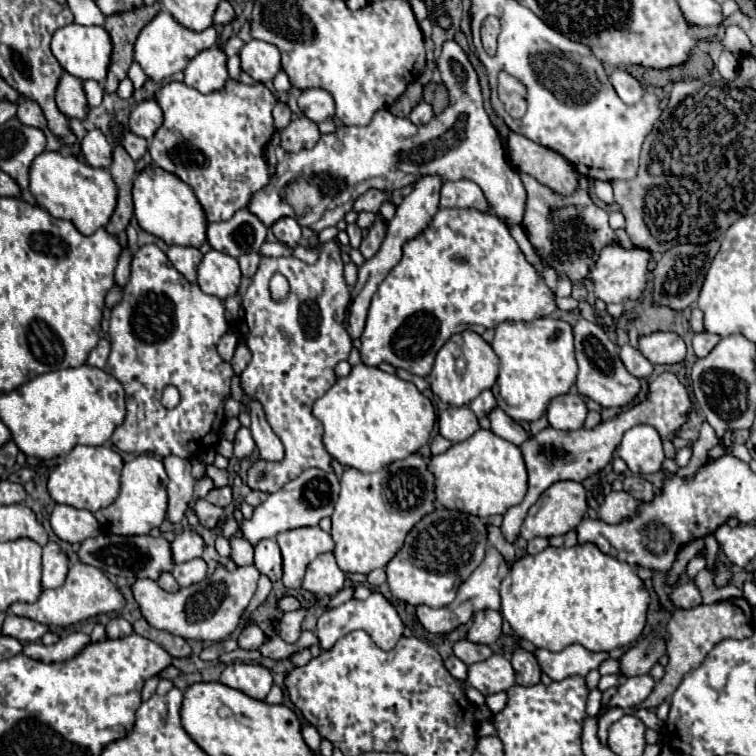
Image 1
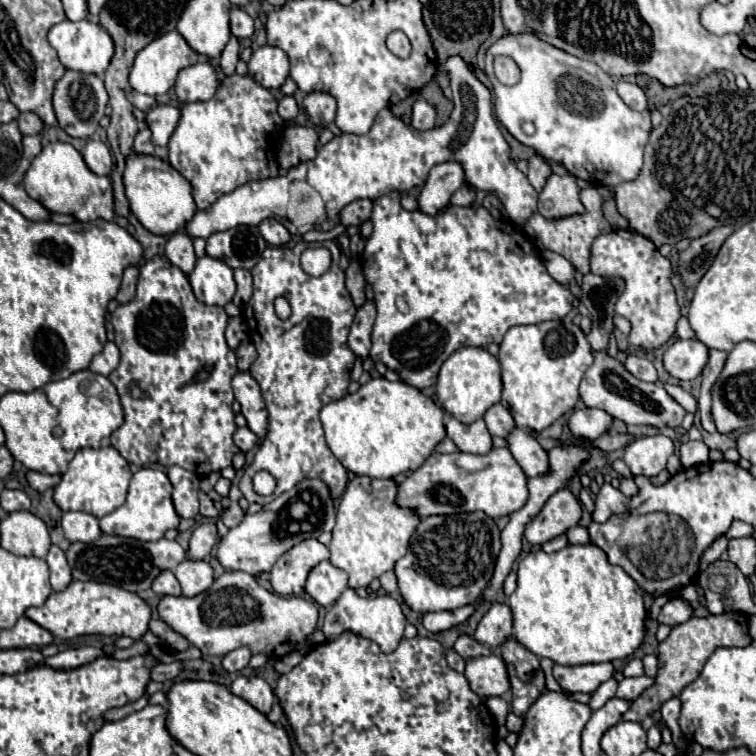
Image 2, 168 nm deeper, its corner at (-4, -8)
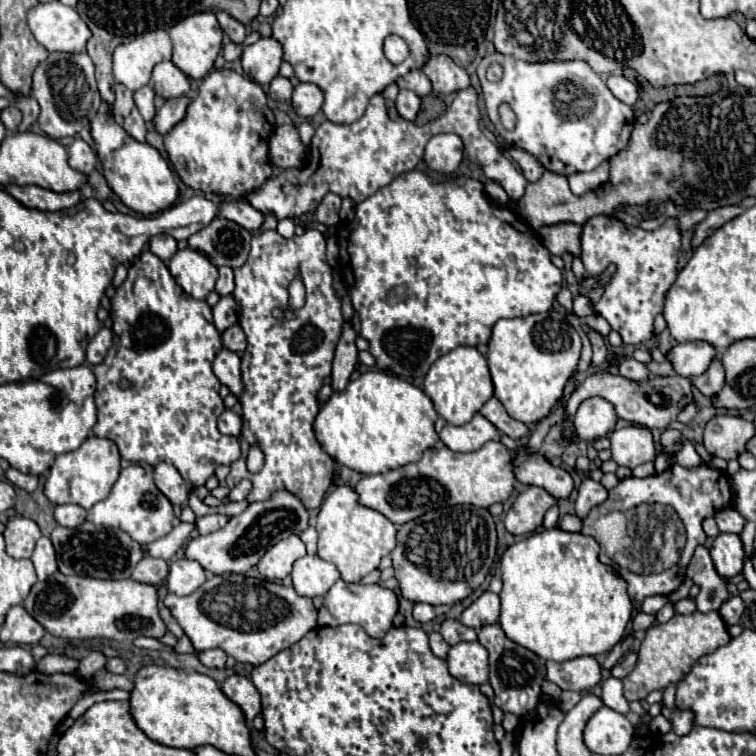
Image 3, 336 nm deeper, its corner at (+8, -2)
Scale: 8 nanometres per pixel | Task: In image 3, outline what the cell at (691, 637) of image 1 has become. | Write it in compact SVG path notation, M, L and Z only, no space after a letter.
M692 613L692 615L674 615L668 623L656 623L646 631L642 647L638 651L636 669L624 677L624 697L628 701L642 701L650 691L666 689L670 683L678 683L702 655L712 653L714 649L730 641L728 627L720 613Z

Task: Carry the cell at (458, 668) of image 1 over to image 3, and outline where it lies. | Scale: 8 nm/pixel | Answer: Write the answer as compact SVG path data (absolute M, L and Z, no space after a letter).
M430 633L430 649L434 651L434 655L436 655L436 657L446 659L450 645L442 639L442 635L440 635L440 633Z

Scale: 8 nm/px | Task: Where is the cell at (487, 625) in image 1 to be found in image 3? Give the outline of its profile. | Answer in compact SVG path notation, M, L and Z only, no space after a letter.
M492 591L482 593L460 617L462 625L480 629L480 625L496 625L500 617L500 597Z

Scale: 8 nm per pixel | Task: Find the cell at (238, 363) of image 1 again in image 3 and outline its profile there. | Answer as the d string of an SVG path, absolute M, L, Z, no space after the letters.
M232 325L230 329L226 329L222 333L222 343L224 343L226 349L230 349L230 351L234 351L238 355L244 353L244 349L246 349L246 335L240 329L240 325Z

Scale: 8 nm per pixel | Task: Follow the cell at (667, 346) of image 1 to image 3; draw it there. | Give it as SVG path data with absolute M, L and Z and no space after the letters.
M690 341L690 343L676 343L666 353L666 359L672 363L672 369L678 375L692 379L708 369L714 355L716 349L706 341Z

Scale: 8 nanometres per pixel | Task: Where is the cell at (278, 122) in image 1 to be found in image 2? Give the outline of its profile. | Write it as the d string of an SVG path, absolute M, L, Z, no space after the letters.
M284 95L278 103L278 111L282 115L282 119L286 121L292 121L296 115L298 115L298 105L296 105L296 99L292 95Z

